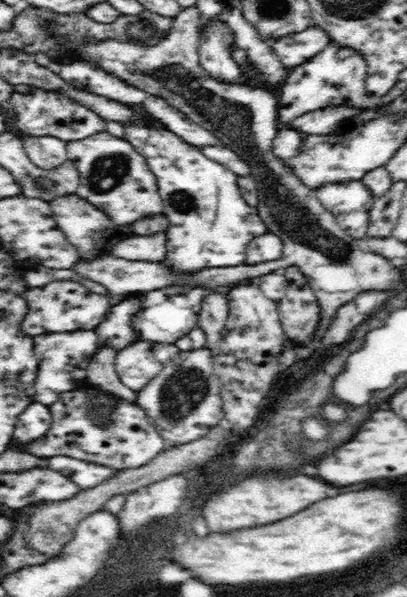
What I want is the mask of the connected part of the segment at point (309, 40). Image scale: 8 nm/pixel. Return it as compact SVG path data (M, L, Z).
M313 25L305 31L295 32L271 41L273 52L285 67L295 67L323 51L329 43L327 33Z

